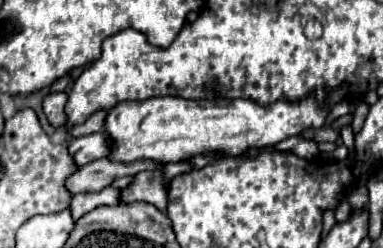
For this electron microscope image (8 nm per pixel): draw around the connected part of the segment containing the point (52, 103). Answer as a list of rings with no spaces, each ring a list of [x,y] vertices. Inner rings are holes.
[[[66,93],[46,95],[46,99],[44,99],[44,113],[46,113],[46,117],[48,117],[52,127],[64,127],[66,125],[64,105],[66,105]]]

